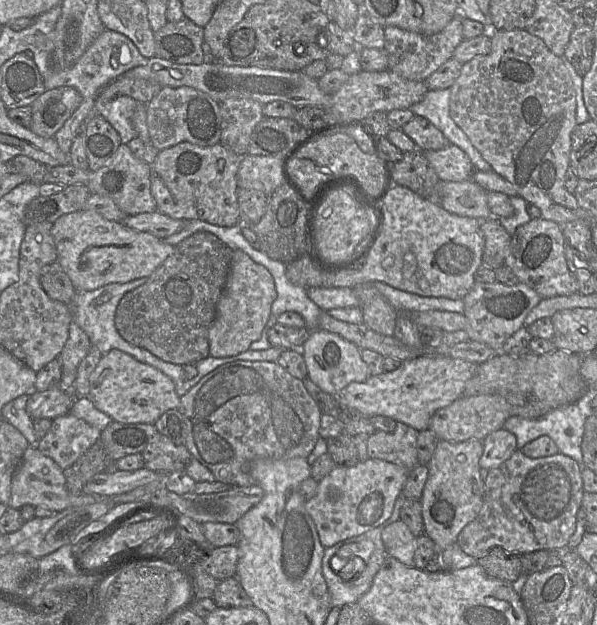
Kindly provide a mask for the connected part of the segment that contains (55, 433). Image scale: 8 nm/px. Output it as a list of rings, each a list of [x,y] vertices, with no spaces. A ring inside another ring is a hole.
[[[68,413],[52,420],[49,431],[38,442],[38,449],[64,470],[75,463],[100,436],[99,429]]]

